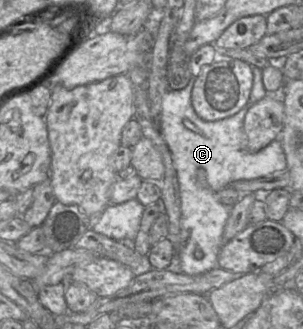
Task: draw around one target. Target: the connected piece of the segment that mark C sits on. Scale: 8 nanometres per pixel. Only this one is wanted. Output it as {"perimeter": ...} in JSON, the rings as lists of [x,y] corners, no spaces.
{"perimeter":[[[252,66],[252,71],[253,85],[248,103],[233,116],[221,120],[205,121],[193,109],[191,93],[196,78],[191,77],[182,90],[167,90],[163,97],[158,128],[171,152],[172,163],[177,173],[182,212],[179,245],[177,253],[173,256],[173,265],[187,275],[198,275],[219,267],[218,255],[223,247],[224,227],[232,207],[220,203],[216,199],[216,193],[234,181],[257,179],[287,169],[286,156],[278,140],[272,141],[257,153],[250,153],[247,149],[247,136],[244,132],[245,115],[254,103],[267,95],[263,85],[262,70]]]}

